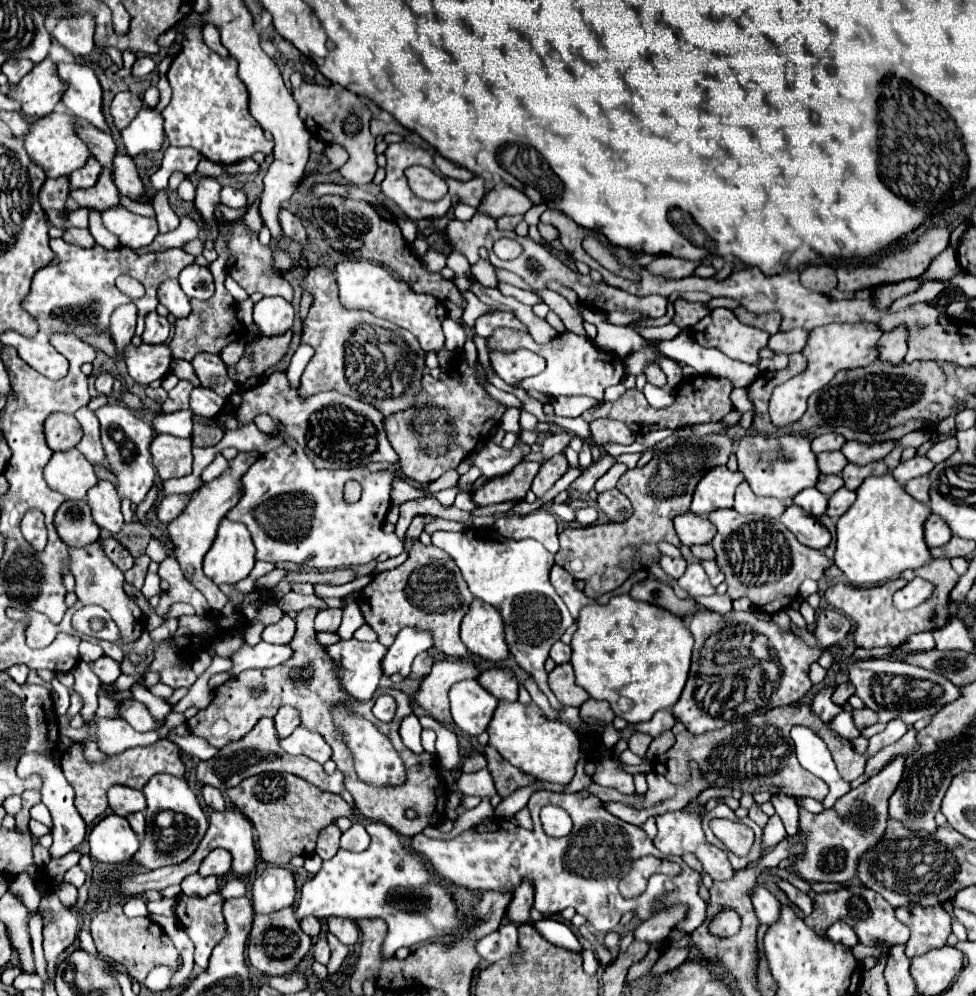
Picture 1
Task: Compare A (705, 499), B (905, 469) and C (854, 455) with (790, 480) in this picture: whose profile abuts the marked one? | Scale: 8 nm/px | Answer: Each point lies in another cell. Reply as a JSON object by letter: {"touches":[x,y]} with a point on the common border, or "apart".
{"A":{"touches":[742,474]},"B":"apart","C":"apart"}

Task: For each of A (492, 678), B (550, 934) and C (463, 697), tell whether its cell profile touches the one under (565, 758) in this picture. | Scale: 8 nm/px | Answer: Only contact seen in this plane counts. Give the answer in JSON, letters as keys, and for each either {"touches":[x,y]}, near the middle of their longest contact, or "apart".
{"A":{"touches":[508,701]},"B":"apart","C":{"touches":[492,715]}}

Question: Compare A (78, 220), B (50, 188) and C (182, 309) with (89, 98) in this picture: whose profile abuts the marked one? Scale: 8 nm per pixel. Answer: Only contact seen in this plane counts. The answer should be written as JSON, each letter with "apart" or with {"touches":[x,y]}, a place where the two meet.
{"A":"apart","B":"apart","C":"apart"}

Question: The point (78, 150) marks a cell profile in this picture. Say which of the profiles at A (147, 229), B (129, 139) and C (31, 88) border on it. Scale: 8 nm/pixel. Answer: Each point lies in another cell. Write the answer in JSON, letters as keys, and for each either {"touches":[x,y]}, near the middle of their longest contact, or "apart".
{"A":"apart","B":"apart","C":{"touches":[44,115]}}

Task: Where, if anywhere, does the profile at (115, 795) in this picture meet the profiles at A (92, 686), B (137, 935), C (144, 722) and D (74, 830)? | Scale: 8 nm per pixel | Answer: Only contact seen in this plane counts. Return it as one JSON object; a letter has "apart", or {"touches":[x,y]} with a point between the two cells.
{"A":"apart","B":"apart","C":"apart","D":"apart"}

